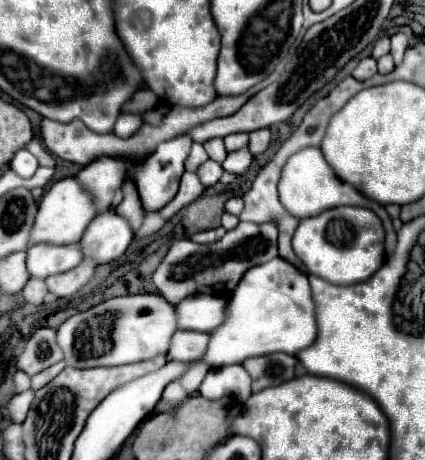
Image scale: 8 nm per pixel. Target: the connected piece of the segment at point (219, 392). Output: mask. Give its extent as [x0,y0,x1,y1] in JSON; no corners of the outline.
[199,365,252,402]

